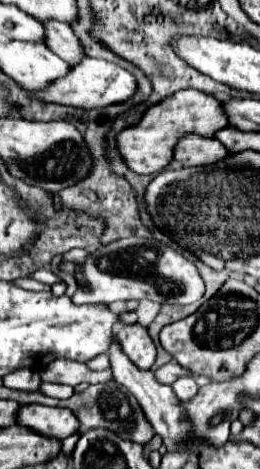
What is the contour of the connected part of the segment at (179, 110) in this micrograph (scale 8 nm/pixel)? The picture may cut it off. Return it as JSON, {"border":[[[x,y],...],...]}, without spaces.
{"border":[[[184,89],[148,107],[136,125],[128,125],[122,131],[118,131],[116,135],[118,153],[130,171],[140,175],[152,175],[162,171],[168,165],[178,137],[186,133],[198,133],[200,137],[214,137],[214,133],[224,129],[226,125],[228,119],[224,115],[222,103],[214,95],[196,89]]]}

